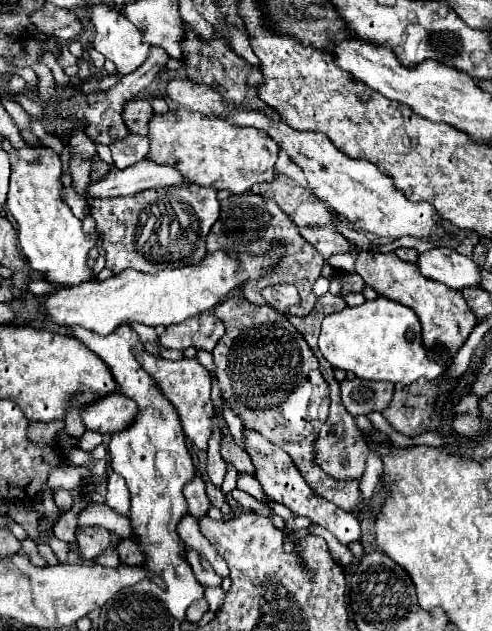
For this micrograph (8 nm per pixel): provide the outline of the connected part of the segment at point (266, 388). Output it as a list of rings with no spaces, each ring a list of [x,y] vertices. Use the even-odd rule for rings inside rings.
[[[245,297],[221,301],[215,315],[225,325],[225,335],[213,349],[215,375],[231,409],[249,429],[259,431],[289,453],[295,467],[317,495],[345,511],[355,511],[363,501],[359,481],[341,485],[341,481],[325,477],[325,473],[313,465],[313,445],[327,419],[329,387],[319,371],[315,353],[303,341],[301,333],[269,305],[253,305]]]

